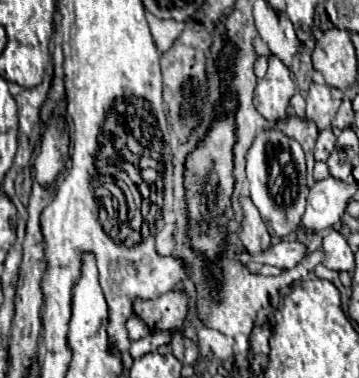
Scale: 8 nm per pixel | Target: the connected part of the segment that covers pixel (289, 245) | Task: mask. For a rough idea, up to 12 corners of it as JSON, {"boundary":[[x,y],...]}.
{"boundary":[[282,240],[266,252],[240,254],[244,264],[294,268],[308,256],[306,244]]}

